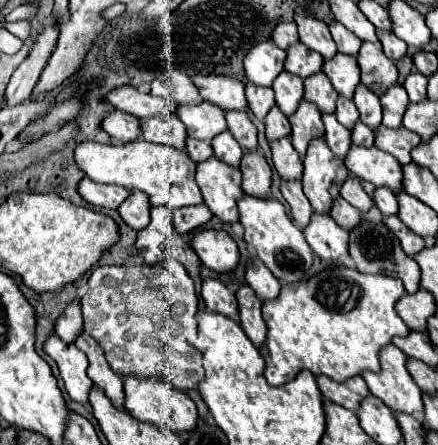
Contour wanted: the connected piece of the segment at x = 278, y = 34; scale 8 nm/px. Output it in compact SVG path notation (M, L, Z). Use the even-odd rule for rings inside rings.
M277 24L275 26L275 30L273 30L273 42L279 46L279 48L283 48L283 50L287 50L289 46L293 46L293 44L297 44L299 42L299 36L297 36L297 24Z

